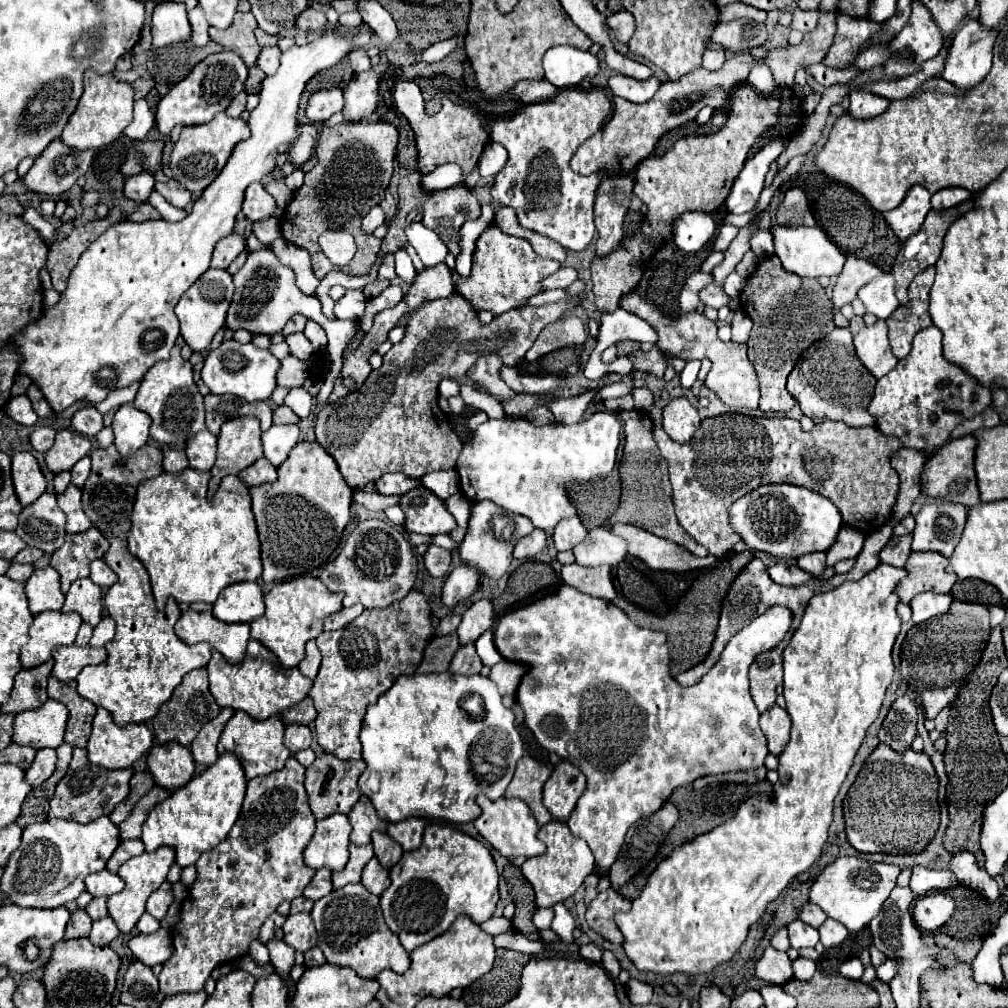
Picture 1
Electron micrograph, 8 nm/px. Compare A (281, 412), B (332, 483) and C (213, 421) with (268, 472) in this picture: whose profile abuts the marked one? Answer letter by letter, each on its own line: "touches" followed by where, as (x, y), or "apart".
A: apart
B: touches (267, 482)
C: apart

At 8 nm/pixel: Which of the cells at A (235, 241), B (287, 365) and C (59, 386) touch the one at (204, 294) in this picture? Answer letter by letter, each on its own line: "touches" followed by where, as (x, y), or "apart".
A: touches (218, 268)
B: apart
C: touches (180, 298)

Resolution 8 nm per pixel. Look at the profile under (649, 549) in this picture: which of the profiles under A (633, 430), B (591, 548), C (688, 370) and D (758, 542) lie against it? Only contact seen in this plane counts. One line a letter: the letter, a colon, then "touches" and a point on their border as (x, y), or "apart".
A: touches (660, 537)
B: touches (621, 538)
C: apart
D: apart

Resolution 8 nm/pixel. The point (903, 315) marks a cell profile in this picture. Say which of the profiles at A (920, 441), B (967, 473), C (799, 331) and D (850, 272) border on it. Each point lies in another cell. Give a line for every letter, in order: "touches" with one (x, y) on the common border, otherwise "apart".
A: touches (912, 341)
B: apart
C: apart
D: apart

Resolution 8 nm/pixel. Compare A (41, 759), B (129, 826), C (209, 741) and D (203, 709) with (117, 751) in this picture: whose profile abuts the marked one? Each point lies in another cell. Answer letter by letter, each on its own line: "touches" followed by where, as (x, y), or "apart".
A: apart
B: apart
C: apart
D: touches (153, 734)

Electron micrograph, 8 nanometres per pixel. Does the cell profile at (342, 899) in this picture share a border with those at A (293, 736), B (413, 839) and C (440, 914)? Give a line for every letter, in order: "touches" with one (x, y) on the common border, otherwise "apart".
A: apart
B: apart
C: touches (390, 928)

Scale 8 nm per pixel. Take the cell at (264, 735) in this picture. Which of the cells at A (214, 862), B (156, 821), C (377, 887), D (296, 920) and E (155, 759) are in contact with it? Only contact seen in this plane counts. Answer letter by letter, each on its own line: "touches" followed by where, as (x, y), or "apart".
A: touches (271, 771)
B: touches (238, 761)
C: apart
D: apart
E: apart

